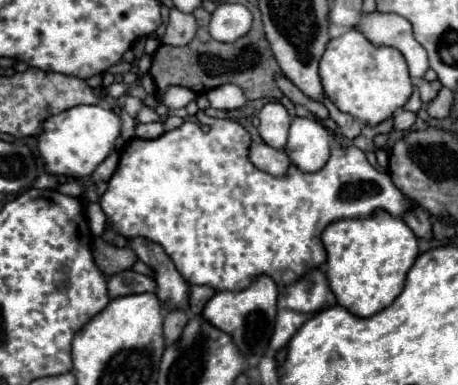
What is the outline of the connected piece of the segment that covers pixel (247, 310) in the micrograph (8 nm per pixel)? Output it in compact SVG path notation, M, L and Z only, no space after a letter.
M263 275L257 277L247 289L243 291L221 291L205 305L203 317L223 333L233 337L233 343L245 357L261 357L267 349L269 337L273 335L275 325L275 311L277 311L277 285L271 277Z

